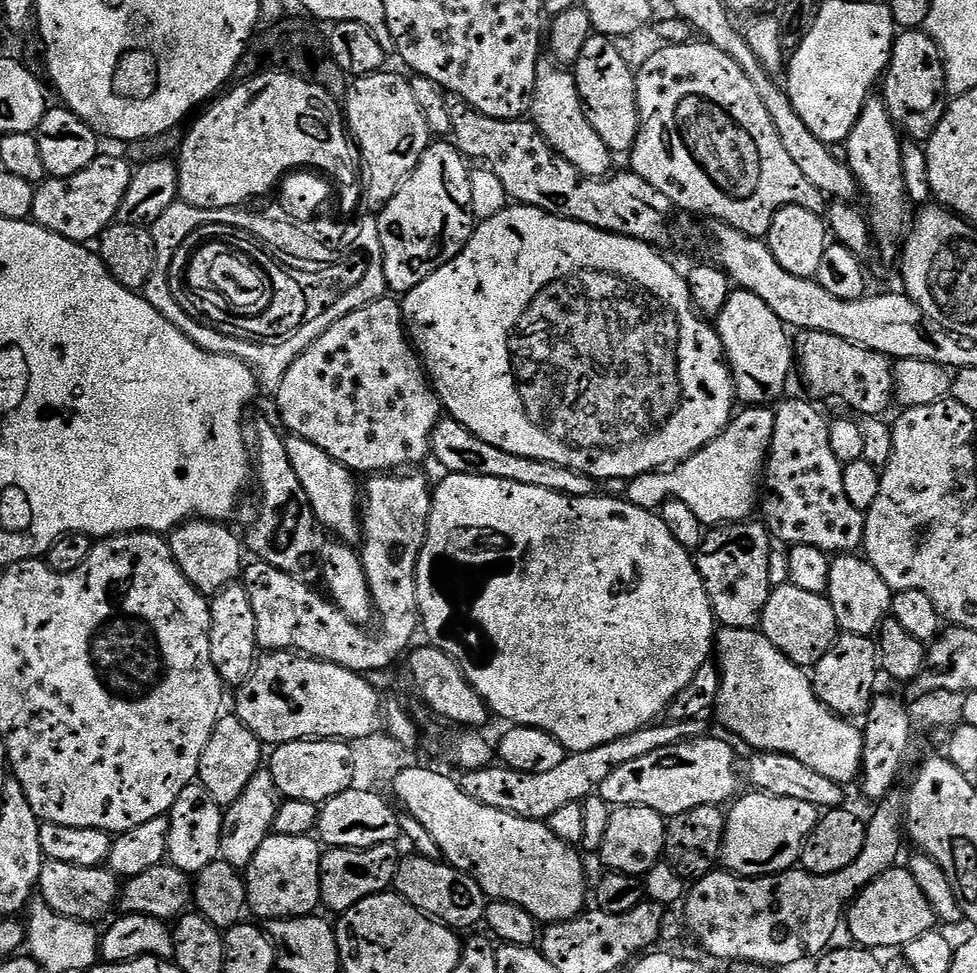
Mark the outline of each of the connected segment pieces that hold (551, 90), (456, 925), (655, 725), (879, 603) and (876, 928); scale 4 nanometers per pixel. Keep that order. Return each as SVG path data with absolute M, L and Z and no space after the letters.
M541 58L536 67L530 119L542 134L542 138L546 138L548 145L582 174L604 178L613 171L614 154L606 146L606 142L602 142L598 130L590 126L590 118L578 94L575 75L551 58Z
M419 854L411 855L401 859L396 871L394 888L401 898L414 905L419 912L431 916L441 924L447 924L453 930L472 928L483 921L490 900L469 872L458 870L443 859L431 860Z
M703 719L686 722L653 722L647 728L634 730L634 734L625 734L623 738L614 738L614 742L606 742L606 746L594 746L594 750L582 750L565 755L564 760L542 774L519 772L503 766L489 766L482 770L464 772L458 783L466 795L474 798L474 802L482 802L482 806L490 806L494 810L502 810L506 814L514 814L527 820L547 822L550 814L562 810L562 806L580 804L587 796L599 793L602 782L606 782L609 774L614 774L618 766L626 766L626 762L634 762L634 758L642 758L642 754L651 754L653 750L662 750L662 746L672 746L683 740L695 740L705 735Z
M840 554L831 561L826 595L830 606L834 606L836 627L841 633L867 637L879 633L881 624L889 619L891 613L892 594L892 587L863 555Z
M904 866L891 868L866 885L846 912L846 932L848 928L849 934L856 939L853 941L869 950L903 949L914 938L929 935L933 931L932 924L936 923L930 902L926 902L918 882L914 882Z

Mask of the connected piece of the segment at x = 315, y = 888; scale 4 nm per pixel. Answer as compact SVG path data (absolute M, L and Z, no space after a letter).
M268 836L258 854L248 863L244 885L248 891L247 911L261 921L310 916L321 907L320 857L322 845L312 836Z

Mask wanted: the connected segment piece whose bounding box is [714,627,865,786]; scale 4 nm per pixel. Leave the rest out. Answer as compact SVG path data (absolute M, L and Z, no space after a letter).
M721 627L716 633L716 642L714 645L715 655L720 655L718 659L718 667L720 669L720 693L716 699L715 715L720 715L720 720L737 736L740 740L745 740L756 752L781 752L782 754L790 754L794 758L798 758L798 762L802 762L806 766L810 766L810 770L818 770L818 774L822 774L826 778L830 778L838 785L848 786L852 779L859 777L862 772L864 763L864 734L859 727L855 728L851 719L838 716L835 712L831 712L825 704L818 699L815 690L812 688L811 675L805 669L800 668L794 662L790 662L786 658L786 654L782 654L782 650L778 650L774 646L774 642L770 642L770 638L766 638L763 632L753 630L751 628L726 628Z

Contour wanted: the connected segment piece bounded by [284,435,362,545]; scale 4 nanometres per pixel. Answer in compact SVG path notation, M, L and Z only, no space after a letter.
M289 435L285 439L286 454L290 458L290 466L294 466L294 474L298 474L298 482L302 482L302 490L306 490L306 498L310 498L312 513L321 529L329 528L335 539L345 544L355 545L362 536L362 492L356 488L357 477L352 469L339 464L326 450L318 450L310 442Z

